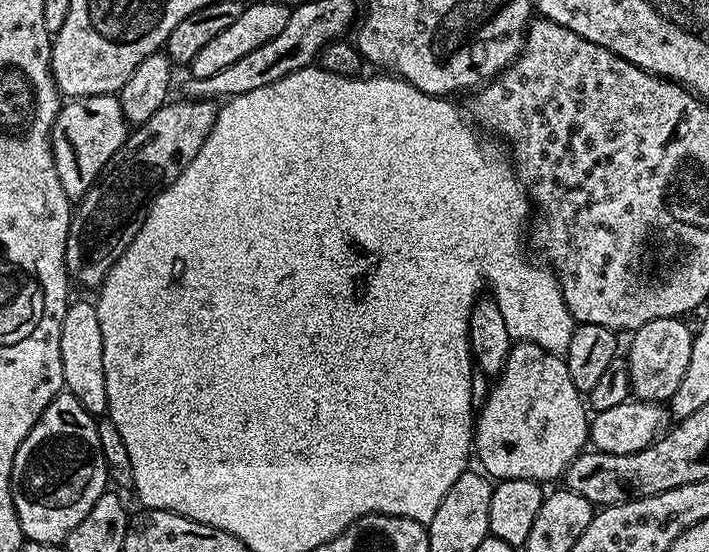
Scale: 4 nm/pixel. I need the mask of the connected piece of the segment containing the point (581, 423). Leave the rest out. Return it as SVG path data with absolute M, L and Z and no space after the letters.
M529 340L513 343L506 366L495 377L493 384L496 385L489 390L484 409L481 412L479 409L474 420L474 456L480 459L479 467L497 481L559 481L570 462L574 462L574 458L585 451L589 443L590 416L586 411L586 400L574 386L574 378L570 378L567 359L563 355L547 352Z

